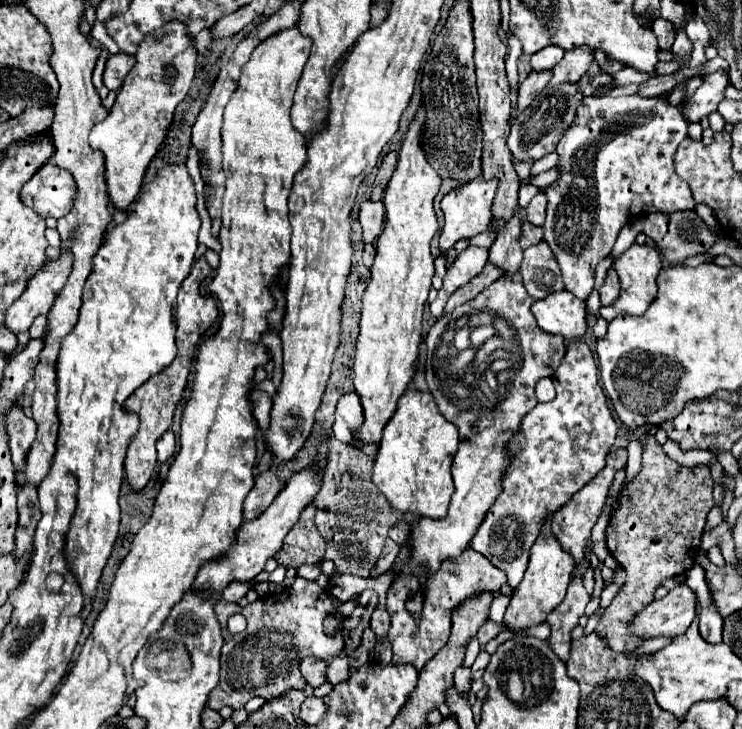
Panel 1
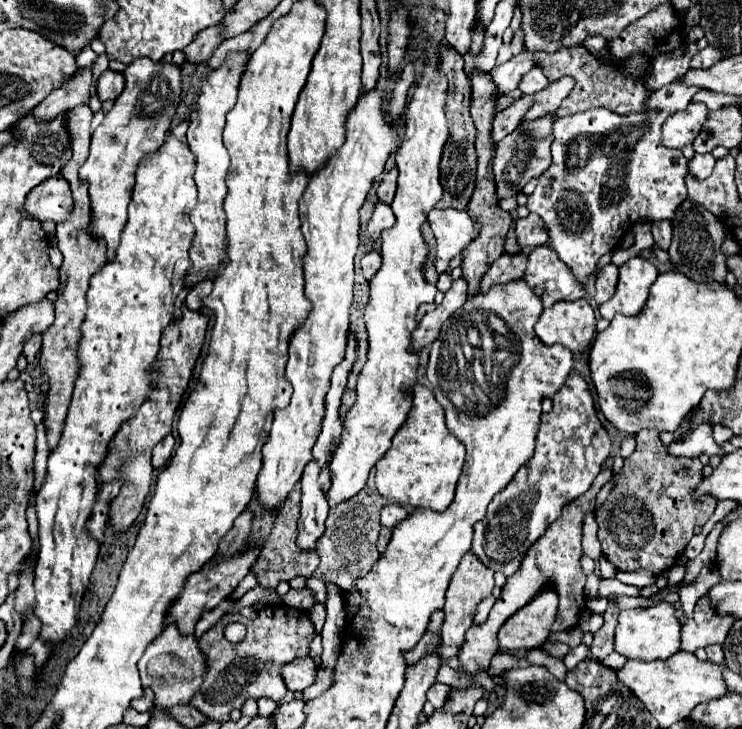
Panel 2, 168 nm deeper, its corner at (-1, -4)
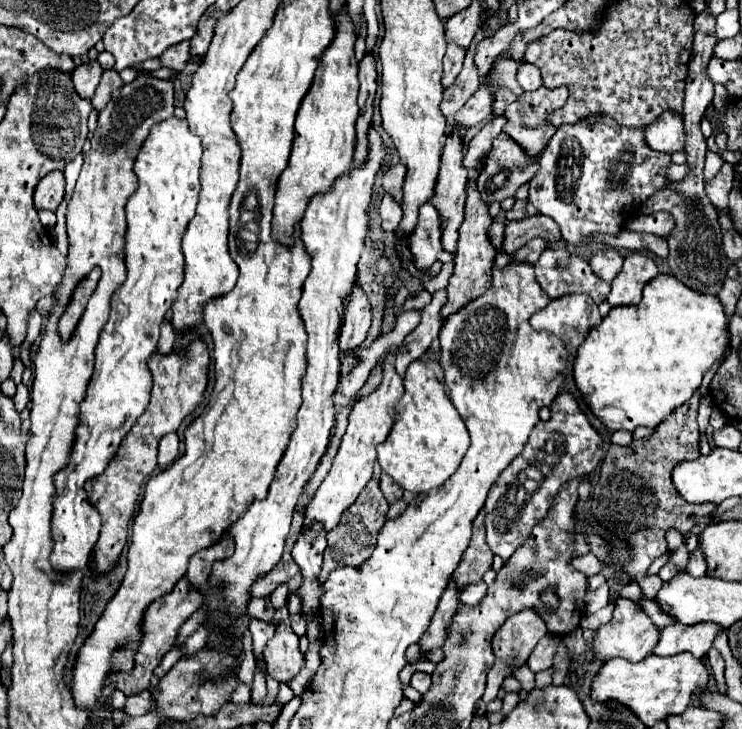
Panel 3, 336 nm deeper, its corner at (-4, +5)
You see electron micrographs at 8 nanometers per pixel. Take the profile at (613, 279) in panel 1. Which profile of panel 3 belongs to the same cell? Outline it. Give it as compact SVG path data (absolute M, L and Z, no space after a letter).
M609 248L609 250L599 250L591 260L589 260L593 272L607 284L611 284L615 280L615 276L619 274L621 266L623 266L623 256Z

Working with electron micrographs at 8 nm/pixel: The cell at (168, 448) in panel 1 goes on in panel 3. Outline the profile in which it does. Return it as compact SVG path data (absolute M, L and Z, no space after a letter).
M175 432L165 434L159 442L159 466L169 466L179 456L179 438Z

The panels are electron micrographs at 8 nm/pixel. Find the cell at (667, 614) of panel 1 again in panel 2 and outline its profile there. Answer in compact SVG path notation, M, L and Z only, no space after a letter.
M656 603L646 609L620 611L614 651L624 655L626 659L638 659L638 661L654 661L674 655L680 647L680 627L682 627L680 621L674 617L674 613L676 609L670 603Z

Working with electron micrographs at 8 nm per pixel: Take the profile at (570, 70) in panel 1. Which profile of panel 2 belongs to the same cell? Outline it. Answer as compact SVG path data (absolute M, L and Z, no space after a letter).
M562 77L556 83L550 83L544 91L534 95L534 105L524 115L524 121L532 121L532 119L538 119L544 115L554 115L562 103L562 99L568 97L568 93L572 91L572 87L574 87L572 77Z

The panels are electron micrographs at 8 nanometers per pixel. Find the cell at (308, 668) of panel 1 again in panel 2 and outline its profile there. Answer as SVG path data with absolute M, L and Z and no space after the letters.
M300 657L290 661L288 665L282 665L282 677L284 685L288 685L290 691L304 691L314 683L318 669L310 657Z

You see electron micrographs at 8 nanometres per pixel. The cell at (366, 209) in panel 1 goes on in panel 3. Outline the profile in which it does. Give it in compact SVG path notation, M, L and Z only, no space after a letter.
M385 194L383 200L381 200L381 206L379 206L379 214L381 214L381 220L383 220L383 230L385 232L393 232L395 226L401 222L401 206L389 196Z

